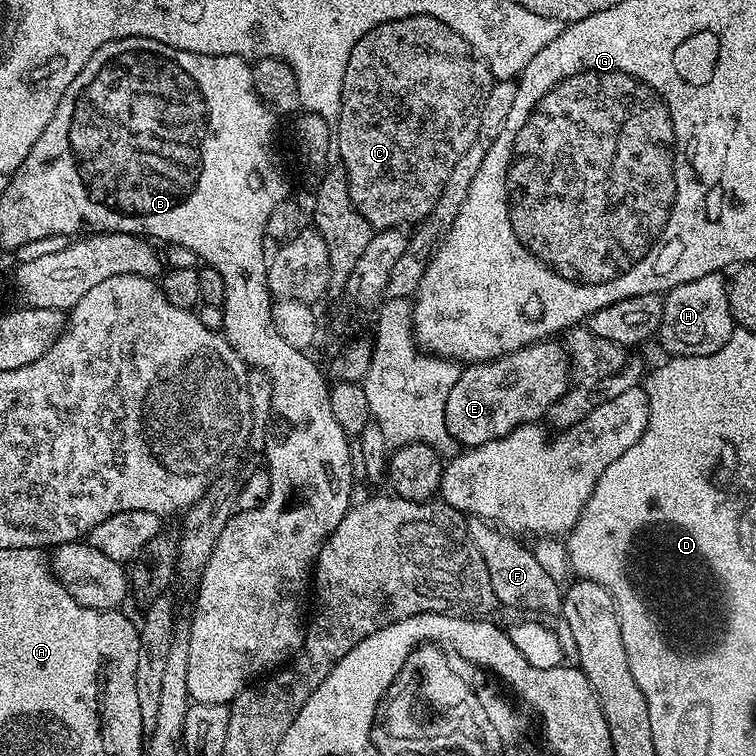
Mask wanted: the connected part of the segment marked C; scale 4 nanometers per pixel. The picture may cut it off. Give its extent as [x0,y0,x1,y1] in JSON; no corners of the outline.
[334,16,494,230]

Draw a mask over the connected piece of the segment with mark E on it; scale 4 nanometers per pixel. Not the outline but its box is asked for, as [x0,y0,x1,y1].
[446,340,570,448]

